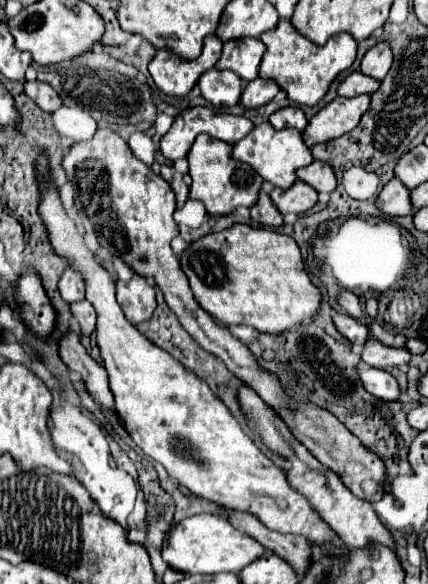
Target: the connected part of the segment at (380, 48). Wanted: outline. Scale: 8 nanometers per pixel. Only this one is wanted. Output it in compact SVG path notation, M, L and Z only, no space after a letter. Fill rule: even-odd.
M377 42L373 48L367 50L367 54L361 60L361 72L383 80L393 64L393 50L387 42Z

